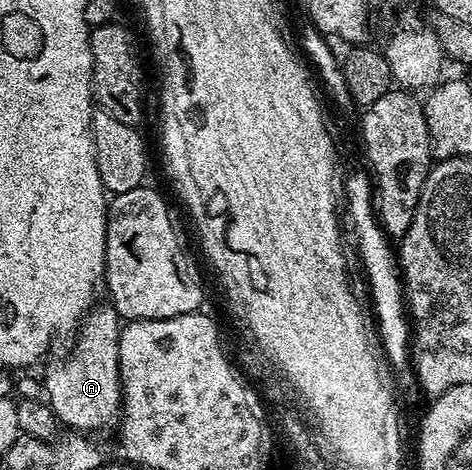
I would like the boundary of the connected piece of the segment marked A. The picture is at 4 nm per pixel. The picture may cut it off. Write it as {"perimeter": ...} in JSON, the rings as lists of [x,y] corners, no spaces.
{"perimeter":[[[110,303],[88,309],[74,334],[71,357],[55,361],[43,377],[47,388],[46,404],[66,428],[84,435],[99,435],[102,429],[114,430],[121,421],[123,388],[119,382],[119,331],[121,318]]]}

